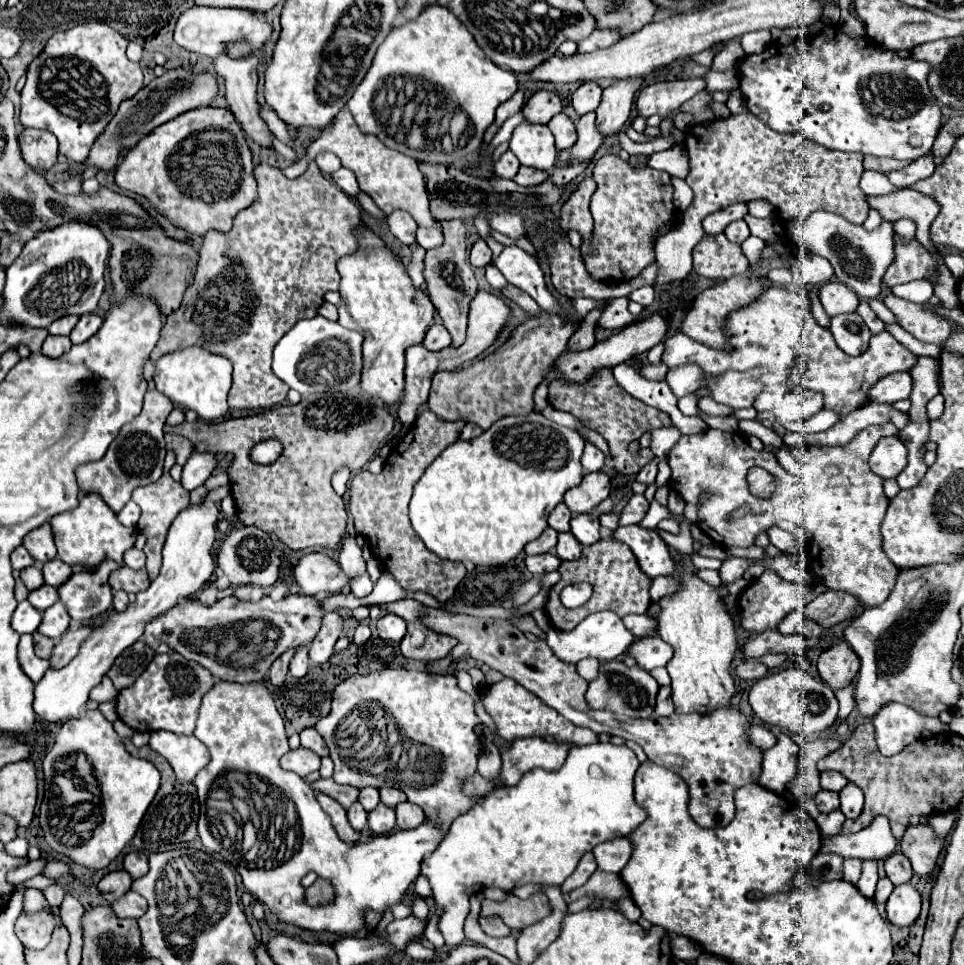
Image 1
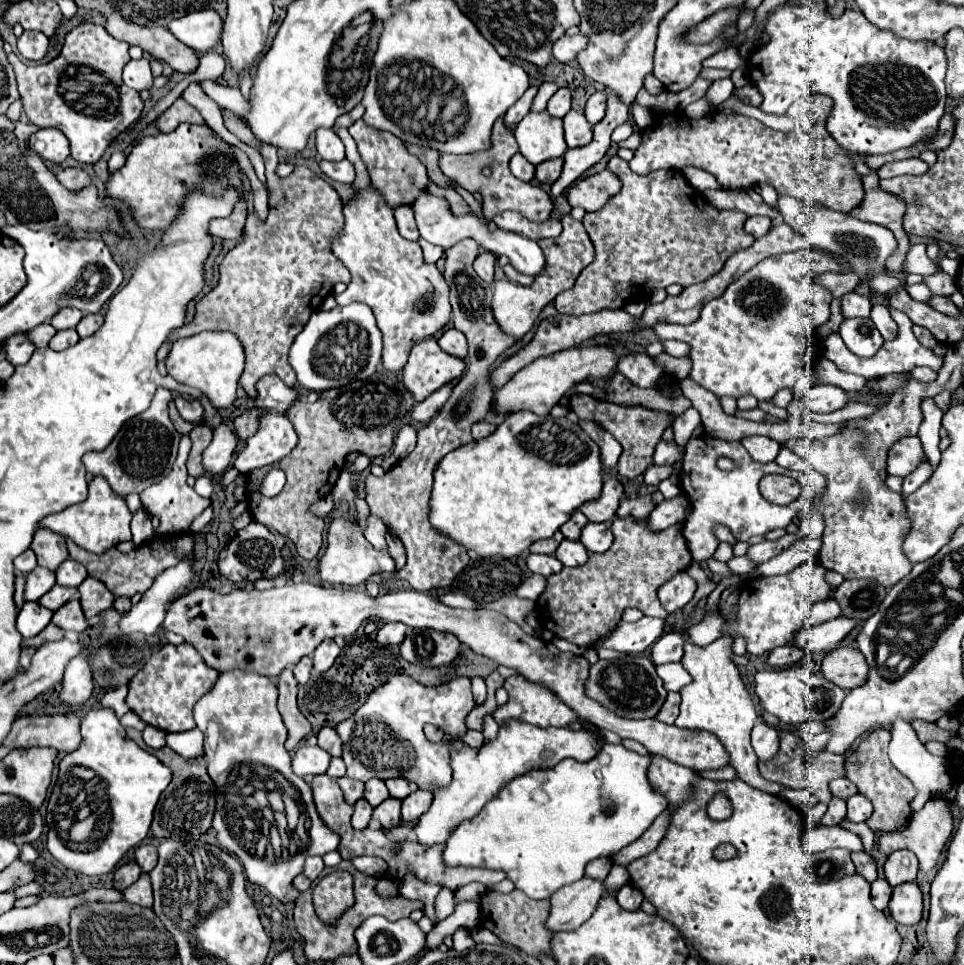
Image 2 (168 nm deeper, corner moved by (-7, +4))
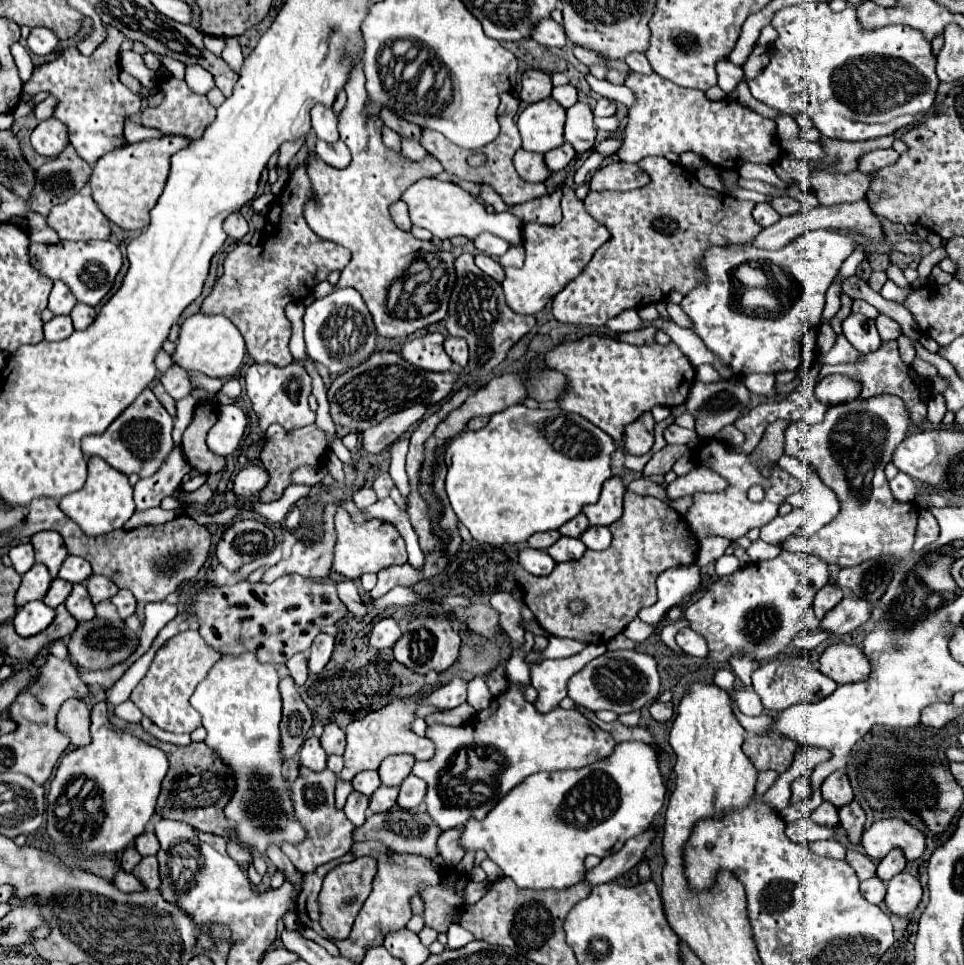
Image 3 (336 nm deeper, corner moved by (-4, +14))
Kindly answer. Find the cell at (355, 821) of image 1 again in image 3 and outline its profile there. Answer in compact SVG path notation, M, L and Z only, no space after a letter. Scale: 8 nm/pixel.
M352 791L348 795L348 801L346 801L346 807L344 807L344 813L346 817L356 825L356 827L362 827L364 821L366 821L366 811L368 811L368 797L362 795L362 793L356 793Z

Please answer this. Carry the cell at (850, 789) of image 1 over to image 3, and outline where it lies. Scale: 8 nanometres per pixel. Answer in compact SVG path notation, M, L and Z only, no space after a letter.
M852 801L852 803L844 805L844 809L840 809L838 815L840 815L840 825L848 833L848 841L852 845L860 845L862 843L860 839L862 839L862 831L864 831L864 821L866 821L866 815L864 815L862 807L856 801Z

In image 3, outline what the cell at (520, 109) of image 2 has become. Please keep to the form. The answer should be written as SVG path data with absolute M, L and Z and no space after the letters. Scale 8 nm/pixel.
M528 69L522 73L522 91L518 93L518 97L524 103L536 103L542 101L546 97L550 97L554 85L548 73L540 71L540 69Z

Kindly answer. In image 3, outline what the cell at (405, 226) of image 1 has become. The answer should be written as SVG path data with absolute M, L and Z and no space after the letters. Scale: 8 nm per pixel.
M396 201L396 203L390 205L390 217L392 217L392 221L396 223L398 229L410 231L412 223L410 223L410 217L408 217L408 207L402 201Z

